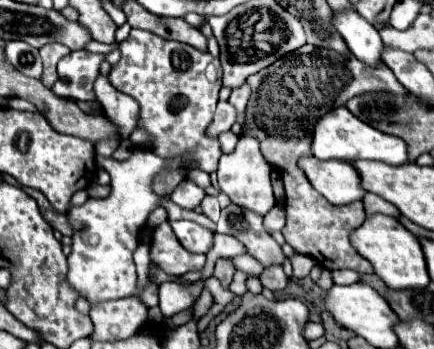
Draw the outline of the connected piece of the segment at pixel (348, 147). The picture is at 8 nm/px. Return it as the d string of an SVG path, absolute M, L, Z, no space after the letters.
M336 107L316 121L316 127L312 131L312 155L318 159L340 159L340 161L376 159L388 165L408 163L402 139L396 139L394 135L384 135L382 131L370 127L368 123L356 119L346 107Z

